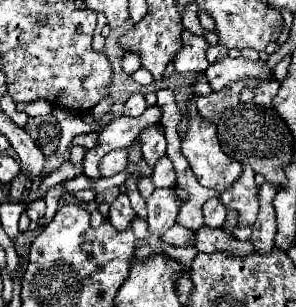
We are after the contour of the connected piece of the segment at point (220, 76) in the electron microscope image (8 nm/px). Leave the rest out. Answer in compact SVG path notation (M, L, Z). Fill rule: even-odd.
M225 58L221 62L215 62L215 64L209 64L207 68L207 80L209 80L209 86L213 90L221 90L223 86L227 86L231 80L239 80L243 76L251 76L251 78L267 78L267 76L273 76L267 66L259 60L259 62L251 62L251 60L245 60L245 58Z

